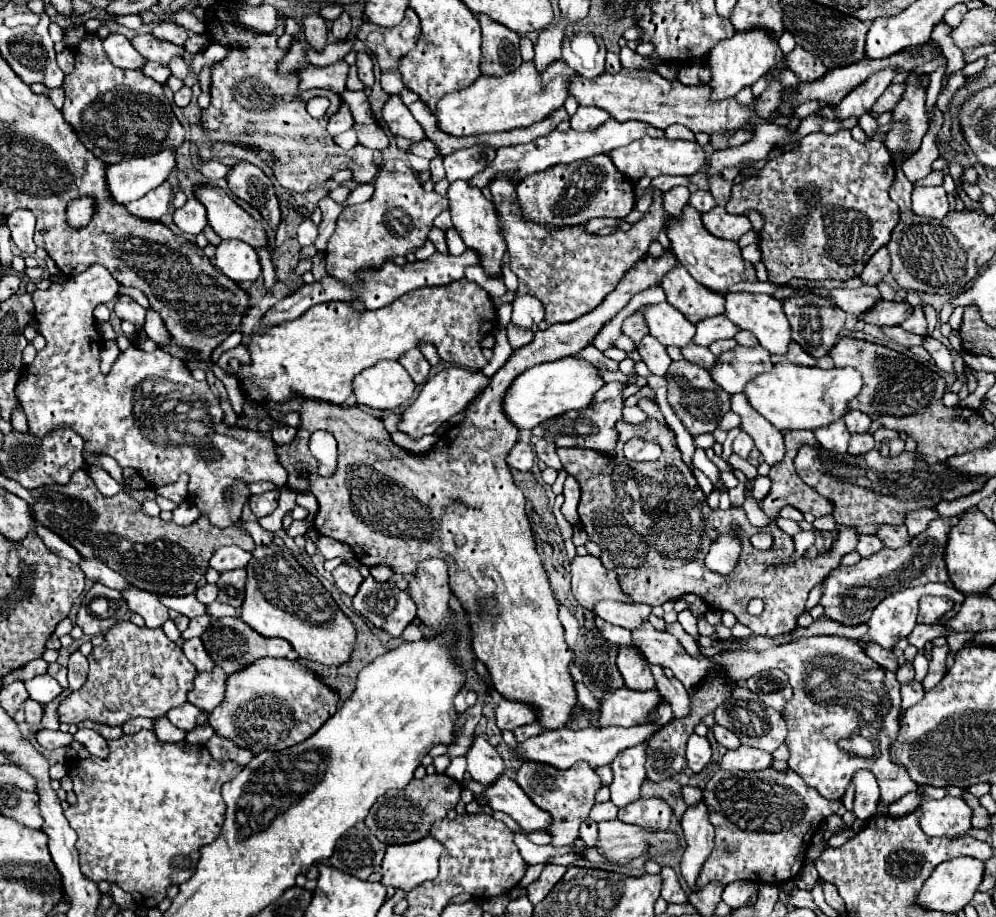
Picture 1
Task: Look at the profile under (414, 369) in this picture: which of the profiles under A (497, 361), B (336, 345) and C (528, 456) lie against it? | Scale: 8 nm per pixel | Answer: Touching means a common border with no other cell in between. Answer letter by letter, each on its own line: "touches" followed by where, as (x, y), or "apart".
A: apart
B: touches (407, 351)
C: apart

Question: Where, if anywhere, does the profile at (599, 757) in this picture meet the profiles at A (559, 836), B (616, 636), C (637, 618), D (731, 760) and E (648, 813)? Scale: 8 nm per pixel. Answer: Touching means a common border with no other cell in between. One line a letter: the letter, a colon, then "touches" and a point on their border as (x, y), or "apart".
A: touches (559, 767)
B: apart
C: apart
D: apart
E: apart

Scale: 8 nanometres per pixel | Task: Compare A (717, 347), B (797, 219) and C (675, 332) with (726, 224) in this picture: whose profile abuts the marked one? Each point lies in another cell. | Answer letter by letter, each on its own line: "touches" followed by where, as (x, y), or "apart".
A: apart
B: touches (733, 213)
C: apart

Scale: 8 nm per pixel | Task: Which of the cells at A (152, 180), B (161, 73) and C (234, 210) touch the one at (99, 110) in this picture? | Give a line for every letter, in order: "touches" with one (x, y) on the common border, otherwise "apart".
A: touches (142, 154)
B: touches (150, 77)
C: apart

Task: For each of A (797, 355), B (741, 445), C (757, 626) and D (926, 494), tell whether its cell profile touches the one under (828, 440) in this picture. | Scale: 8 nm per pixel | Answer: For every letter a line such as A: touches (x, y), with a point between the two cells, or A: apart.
A: apart
B: apart
C: touches (816, 439)
D: touches (833, 451)

